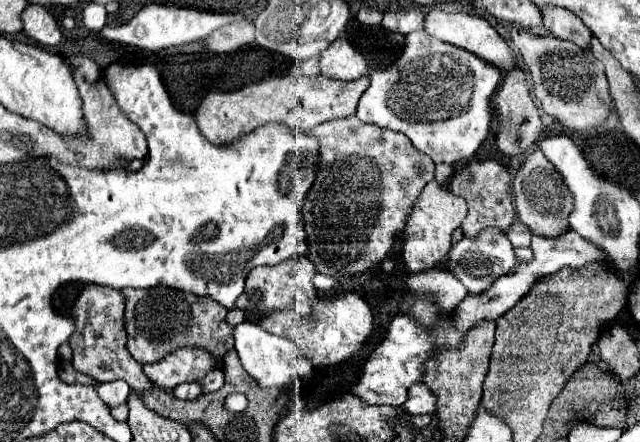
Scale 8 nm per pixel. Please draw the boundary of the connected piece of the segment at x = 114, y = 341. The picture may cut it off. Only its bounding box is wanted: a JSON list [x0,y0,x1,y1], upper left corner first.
[69,285,155,393]

